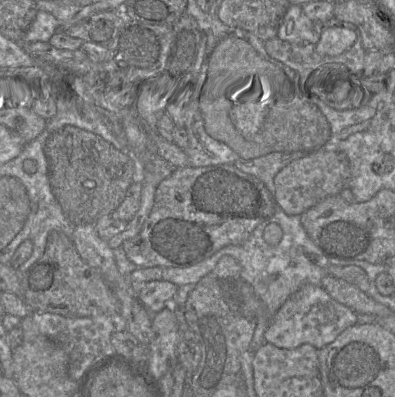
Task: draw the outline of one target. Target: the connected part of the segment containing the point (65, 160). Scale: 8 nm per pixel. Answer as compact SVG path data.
M64 125L52 129L44 145L44 152L49 166L49 180L54 196L61 205L64 214L73 225L95 223L100 217L111 215L126 197L127 191L139 175L139 158L134 157L129 150L119 150L101 136L72 125Z

